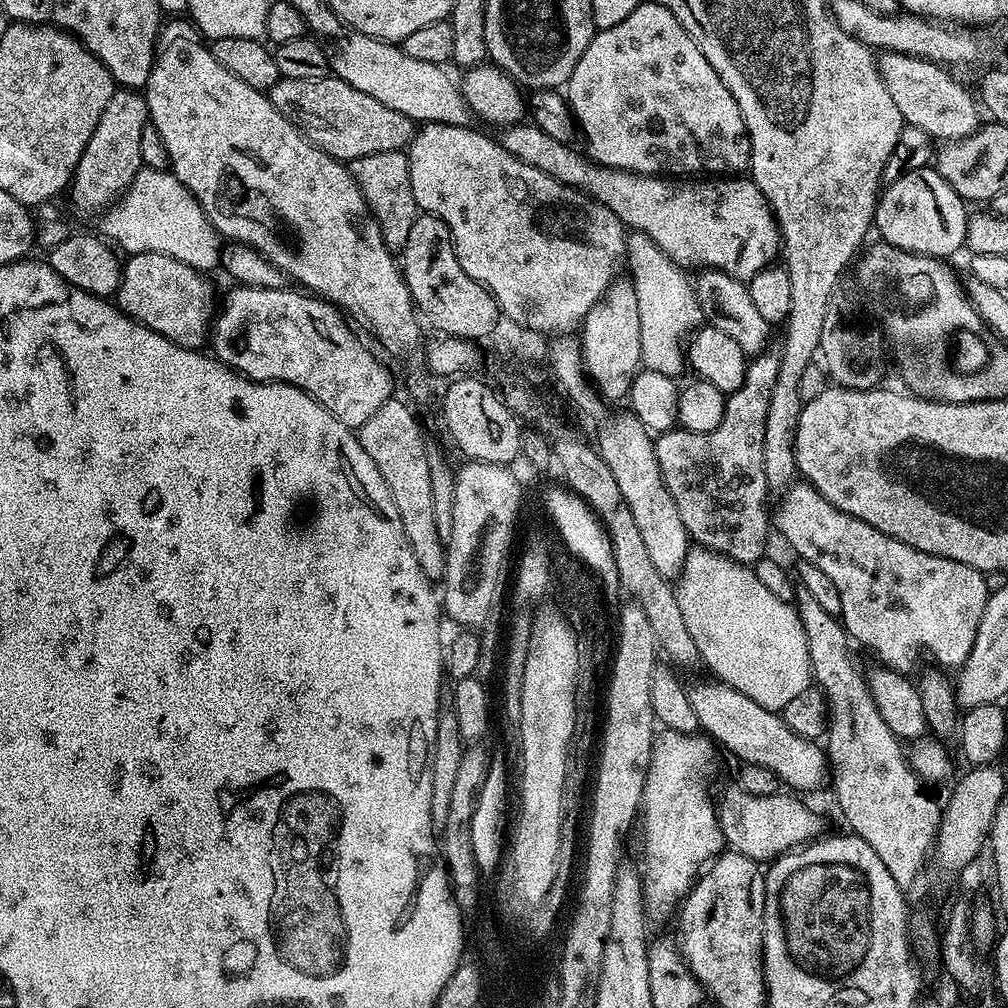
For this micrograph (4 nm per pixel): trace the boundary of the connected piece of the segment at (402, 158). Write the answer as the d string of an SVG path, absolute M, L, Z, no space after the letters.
M403 151L379 152L351 161L350 176L360 195L364 197L367 211L372 212L376 224L380 227L383 247L388 250L403 249L410 234L410 226L416 221L418 209L412 193L408 174L407 157Z

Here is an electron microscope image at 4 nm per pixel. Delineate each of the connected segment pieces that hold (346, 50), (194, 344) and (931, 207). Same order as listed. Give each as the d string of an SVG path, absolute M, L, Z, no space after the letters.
M359 34L347 35L337 42L332 56L330 52L330 68L332 64L331 71L339 79L354 86L354 90L362 90L362 94L370 94L370 98L382 106L396 110L413 122L445 120L447 124L457 123L458 118L451 113L462 108L462 102L459 97L454 98L441 65L418 62L418 58L410 58L404 53L403 47L392 42Z
M134 252L127 257L122 264L120 273L120 287L114 295L115 303L125 316L131 316L140 324L144 324L150 330L162 334L167 340L174 340L181 348L193 350L205 343L206 333L210 328L210 321L214 316L214 304L212 308L212 288L203 280L201 273L188 264L178 262L166 254L157 252Z
M901 175L891 181L879 193L876 201L874 228L880 231L879 239L903 252L914 252L922 256L944 258L951 250L951 238L948 237L948 224L940 213L940 204L932 193L932 188L916 176Z

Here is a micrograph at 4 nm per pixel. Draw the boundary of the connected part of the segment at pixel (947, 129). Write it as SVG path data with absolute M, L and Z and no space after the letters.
M884 50L877 56L880 56L876 60L876 68L880 71L879 83L884 85L892 104L898 106L905 125L921 128L928 138L937 136L940 142L955 140L976 131L977 101L973 97L972 101L946 73L940 72L939 63L905 52Z

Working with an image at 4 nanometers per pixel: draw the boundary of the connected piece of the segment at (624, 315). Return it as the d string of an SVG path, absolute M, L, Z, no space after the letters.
M626 278L611 281L603 296L583 317L582 324L584 330L580 333L580 345L585 373L605 399L625 397L641 363L639 310L631 281Z

